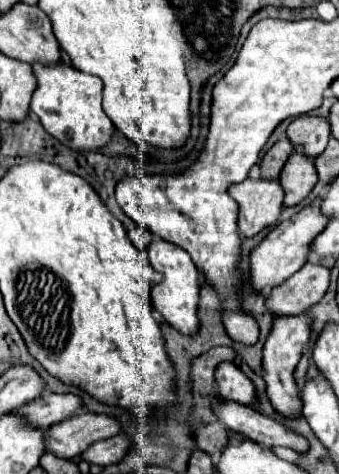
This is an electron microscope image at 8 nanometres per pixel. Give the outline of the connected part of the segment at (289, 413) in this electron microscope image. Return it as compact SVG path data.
M292 315L292 317L276 317L274 327L264 343L264 361L262 361L262 377L266 381L266 395L272 403L272 407L286 419L298 419L302 411L302 399L298 395L298 385L292 377L300 355L302 355L302 345L310 337L310 315Z

